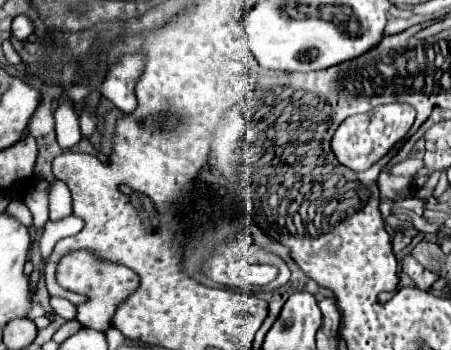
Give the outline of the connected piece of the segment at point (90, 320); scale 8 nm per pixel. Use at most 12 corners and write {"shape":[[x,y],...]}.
{"shape":[[71,251],[57,263],[65,289],[83,293],[83,327],[107,331],[139,285],[129,267]]}

